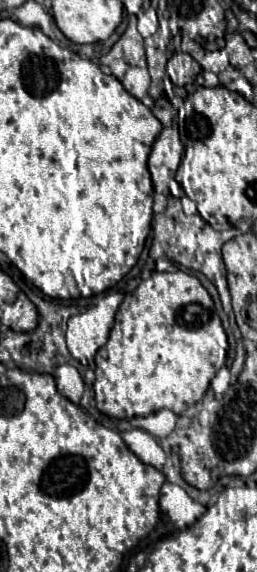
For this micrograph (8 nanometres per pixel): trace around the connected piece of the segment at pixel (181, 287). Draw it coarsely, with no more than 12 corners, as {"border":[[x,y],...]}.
{"border":[[195,275],[127,293],[95,355],[109,417],[201,401],[227,335]]}

